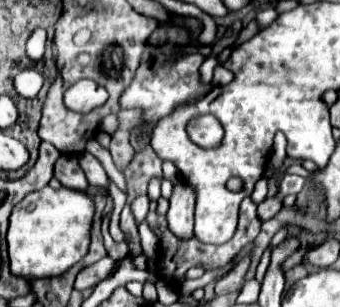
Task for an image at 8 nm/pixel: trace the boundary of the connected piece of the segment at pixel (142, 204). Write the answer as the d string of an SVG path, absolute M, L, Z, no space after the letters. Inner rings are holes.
M137 197L133 203L131 203L131 209L133 209L133 215L139 221L143 221L147 217L147 211L149 211L149 199L147 197Z

